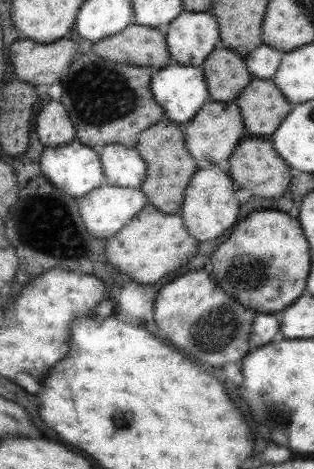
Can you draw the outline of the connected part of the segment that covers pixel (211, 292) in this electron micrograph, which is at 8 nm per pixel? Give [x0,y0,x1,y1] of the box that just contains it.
[153,270,256,366]

